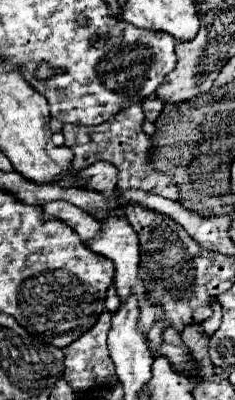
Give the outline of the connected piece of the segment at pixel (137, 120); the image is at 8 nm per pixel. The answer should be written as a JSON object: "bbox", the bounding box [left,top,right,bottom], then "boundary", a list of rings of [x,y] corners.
{"bbox":[63,104,179,200],"boundary":[[[141,104],[129,106],[125,110],[121,110],[119,114],[115,114],[111,120],[99,124],[99,126],[77,126],[77,124],[65,124],[63,126],[63,136],[65,136],[65,146],[73,150],[75,158],[69,170],[83,170],[87,166],[91,166],[97,160],[105,160],[111,162],[115,168],[119,168],[119,182],[117,182],[117,190],[127,190],[127,188],[141,188],[145,192],[153,192],[153,194],[161,194],[169,200],[179,200],[179,194],[175,190],[175,182],[165,176],[165,174],[157,174],[149,162],[147,162],[147,154],[149,154],[149,138],[147,134],[141,130],[143,124],[143,110]]]}

